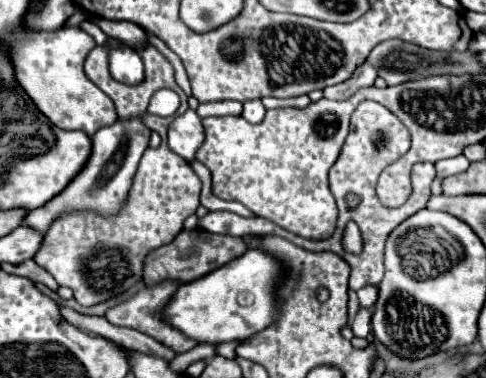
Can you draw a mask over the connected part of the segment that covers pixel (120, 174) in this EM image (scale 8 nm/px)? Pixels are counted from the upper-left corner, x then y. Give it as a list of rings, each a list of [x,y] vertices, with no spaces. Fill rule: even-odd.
[[[125,120],[125,122],[115,122],[111,126],[101,128],[91,136],[93,142],[93,154],[89,156],[89,162],[85,162],[85,170],[69,182],[69,186],[57,194],[57,198],[51,198],[45,206],[31,210],[25,216],[25,226],[35,228],[39,234],[45,234],[57,214],[67,214],[73,210],[89,210],[101,216],[113,216],[119,214],[121,208],[125,206],[125,198],[129,196],[133,176],[137,172],[137,164],[149,144],[149,128],[141,124],[141,120]]]

